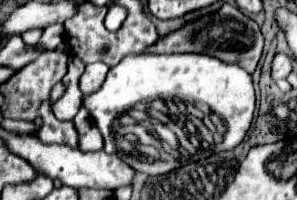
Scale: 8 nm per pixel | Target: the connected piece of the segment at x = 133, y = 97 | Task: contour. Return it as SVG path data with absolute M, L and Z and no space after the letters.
M182 53L182 55L128 55L106 75L102 87L84 97L84 107L90 111L96 127L104 137L104 151L118 153L114 147L114 121L136 103L152 103L154 99L180 99L190 103L206 103L228 125L226 135L246 135L256 109L256 93L252 75L242 67L224 63L216 57Z

